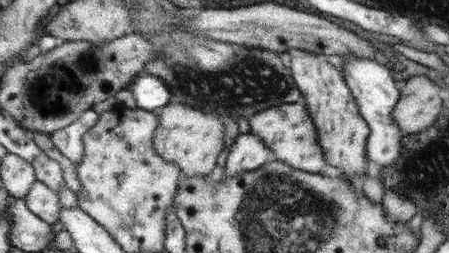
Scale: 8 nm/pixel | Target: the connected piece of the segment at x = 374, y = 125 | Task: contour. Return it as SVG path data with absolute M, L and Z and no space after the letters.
M343 55L342 74L345 75L345 81L358 105L360 115L367 120L369 124L369 137L367 139L367 156L370 163L375 168L385 167L393 163L399 153L401 153L401 127L394 122L393 111L400 99L399 89L395 87L393 79L389 79L389 71L385 71L383 65L377 61L367 61L362 57L354 55Z

